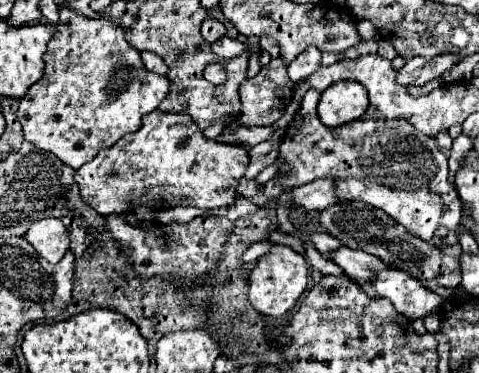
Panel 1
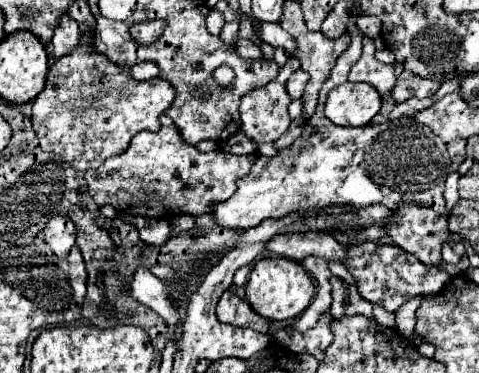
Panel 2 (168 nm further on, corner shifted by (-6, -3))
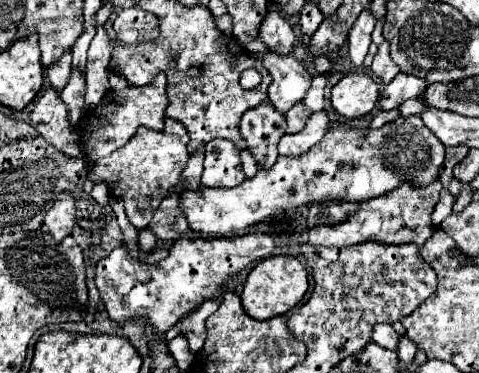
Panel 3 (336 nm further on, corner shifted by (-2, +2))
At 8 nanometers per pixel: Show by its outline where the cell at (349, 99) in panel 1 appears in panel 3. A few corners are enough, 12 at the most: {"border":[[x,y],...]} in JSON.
{"border":[[345,75],[331,91],[333,109],[349,119],[379,101],[371,75]]}

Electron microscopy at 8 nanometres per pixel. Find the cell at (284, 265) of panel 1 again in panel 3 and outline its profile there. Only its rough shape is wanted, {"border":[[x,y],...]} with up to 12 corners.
{"border":[[295,257],[263,259],[247,277],[241,305],[265,321],[307,291]]}

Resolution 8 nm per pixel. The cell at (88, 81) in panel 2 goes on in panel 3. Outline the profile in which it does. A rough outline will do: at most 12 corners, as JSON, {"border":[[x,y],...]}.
{"border":[[167,77],[107,91],[75,131],[55,89],[31,125],[69,157],[101,159],[163,129]]}

